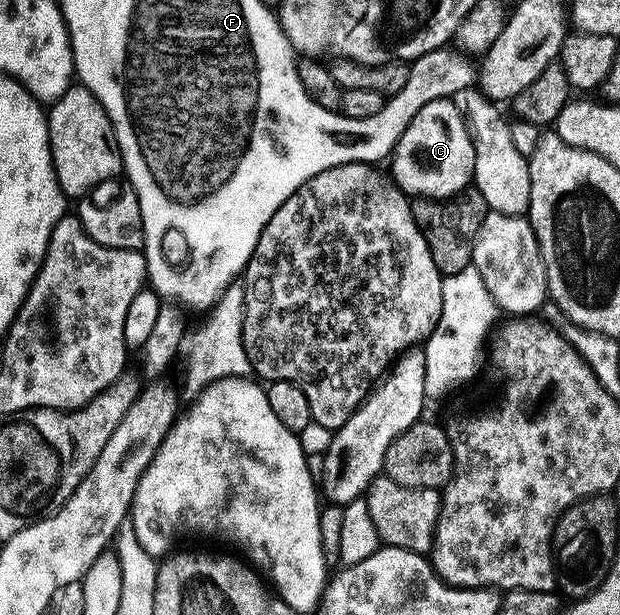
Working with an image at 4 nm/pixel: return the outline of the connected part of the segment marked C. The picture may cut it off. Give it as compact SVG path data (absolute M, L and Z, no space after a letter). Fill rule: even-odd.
M443 99L433 101L424 107L408 123L404 135L394 144L394 151L389 158L388 166L394 172L394 181L403 194L420 197L452 197L460 190L467 188L474 179L474 139L470 135L470 130L466 124L463 110L454 106L453 100Z

